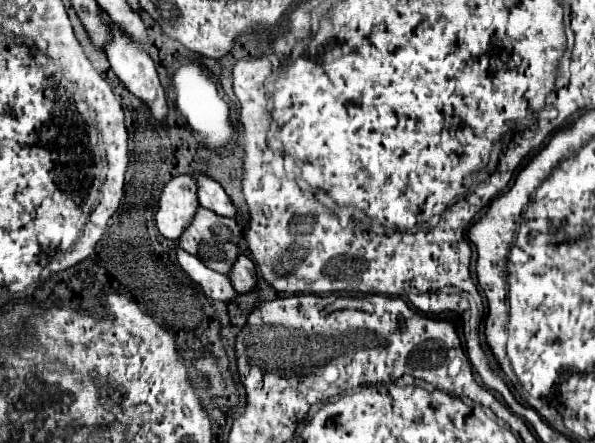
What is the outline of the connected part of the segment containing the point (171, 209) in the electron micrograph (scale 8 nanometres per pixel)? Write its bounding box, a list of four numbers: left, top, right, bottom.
[156,175,198,239]

